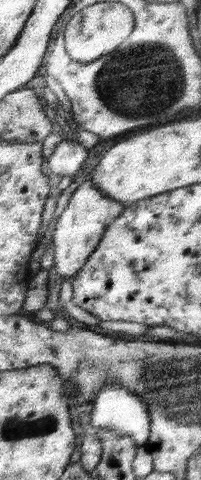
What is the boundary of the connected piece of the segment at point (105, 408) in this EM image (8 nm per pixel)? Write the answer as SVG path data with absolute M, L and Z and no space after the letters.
M110 383L95 399L90 424L94 429L120 433L122 437L136 437L140 446L147 445L152 436L150 405L134 391L120 383Z

